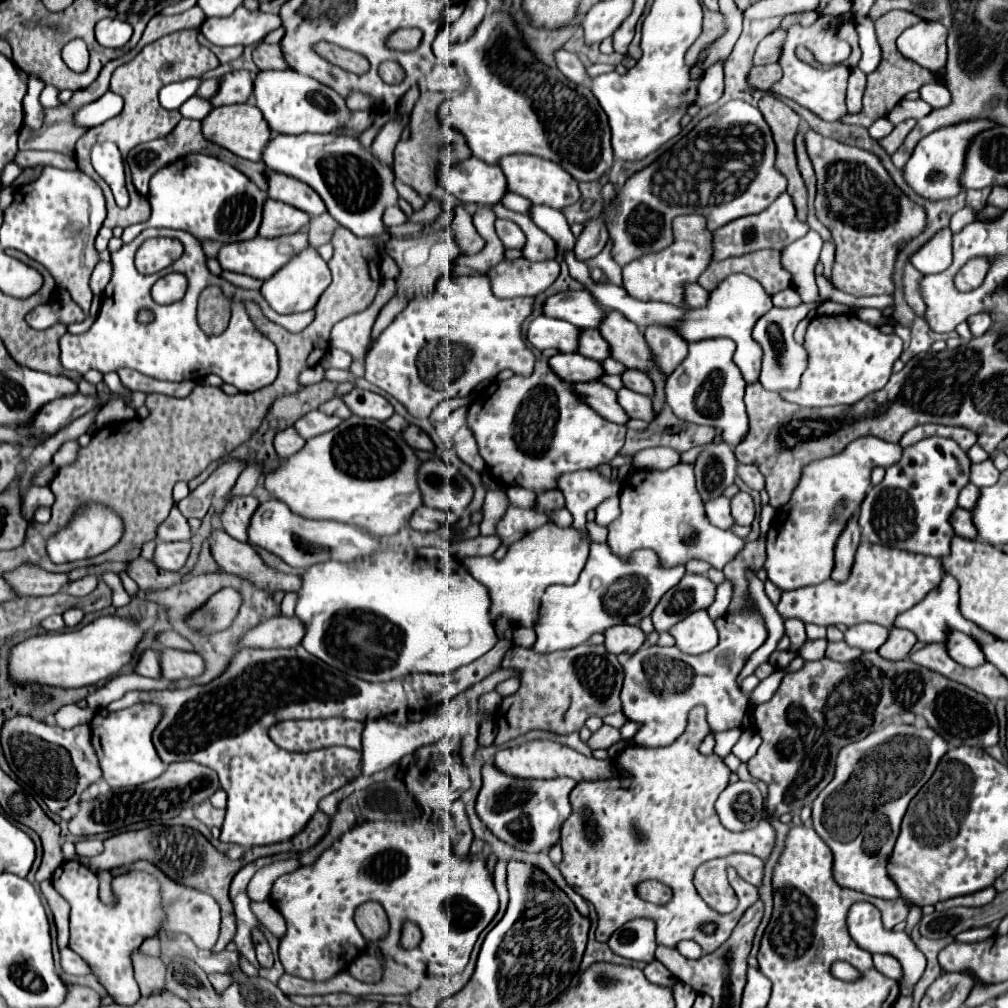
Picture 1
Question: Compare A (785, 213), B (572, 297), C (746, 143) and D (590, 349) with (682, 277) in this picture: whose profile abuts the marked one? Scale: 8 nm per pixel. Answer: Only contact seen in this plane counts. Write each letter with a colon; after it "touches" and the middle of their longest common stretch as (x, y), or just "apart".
A: touches (711, 246)
B: apart
C: touches (672, 235)
D: apart

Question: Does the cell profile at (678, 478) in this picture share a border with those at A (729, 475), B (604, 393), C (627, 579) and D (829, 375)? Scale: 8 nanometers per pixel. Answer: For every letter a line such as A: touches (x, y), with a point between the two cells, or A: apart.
A: touches (695, 483)
B: apart
C: touches (642, 549)
D: apart

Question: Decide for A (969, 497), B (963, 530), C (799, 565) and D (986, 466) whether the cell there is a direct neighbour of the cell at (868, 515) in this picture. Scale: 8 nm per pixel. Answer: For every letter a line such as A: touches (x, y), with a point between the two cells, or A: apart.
A: touches (958, 493)
B: touches (950, 521)
C: touches (863, 499)
D: touches (969, 472)

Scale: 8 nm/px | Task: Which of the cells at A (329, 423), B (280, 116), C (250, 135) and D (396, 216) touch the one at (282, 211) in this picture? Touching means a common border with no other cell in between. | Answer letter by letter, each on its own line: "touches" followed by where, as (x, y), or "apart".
A: apart
B: apart
C: apart
D: apart

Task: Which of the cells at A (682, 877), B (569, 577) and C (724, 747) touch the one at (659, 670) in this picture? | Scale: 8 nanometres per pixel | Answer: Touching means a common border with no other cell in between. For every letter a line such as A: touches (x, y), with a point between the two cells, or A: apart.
A: touches (683, 731)
B: apart
C: touches (728, 729)

